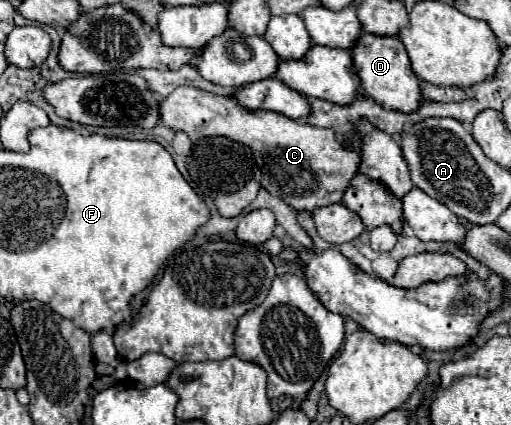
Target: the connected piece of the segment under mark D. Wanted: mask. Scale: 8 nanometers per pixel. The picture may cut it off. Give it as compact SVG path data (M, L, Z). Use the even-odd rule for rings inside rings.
M364 33L360 37L360 43L352 49L354 67L362 79L362 89L384 109L400 111L400 113L416 113L422 105L422 89L420 81L412 71L408 53L404 43L398 37L376 37Z

